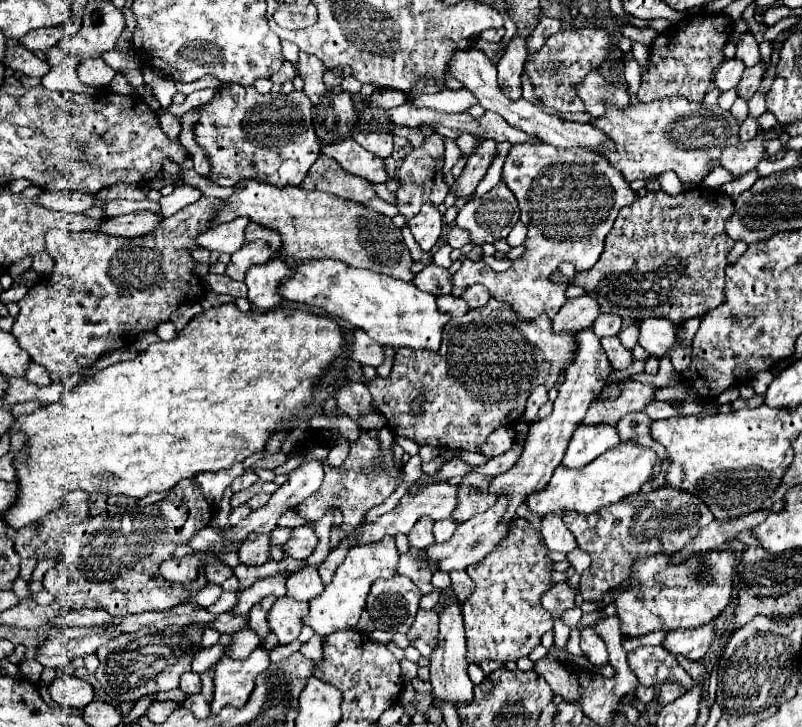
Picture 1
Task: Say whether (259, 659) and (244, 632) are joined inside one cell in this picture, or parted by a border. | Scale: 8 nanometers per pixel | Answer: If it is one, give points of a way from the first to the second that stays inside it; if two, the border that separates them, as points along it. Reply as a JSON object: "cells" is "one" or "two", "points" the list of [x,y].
{"cells":"two","points":[[224,656],[229,656],[230,658],[234,659],[245,660],[253,651],[255,651],[255,649],[257,649],[257,647],[260,646]]}

